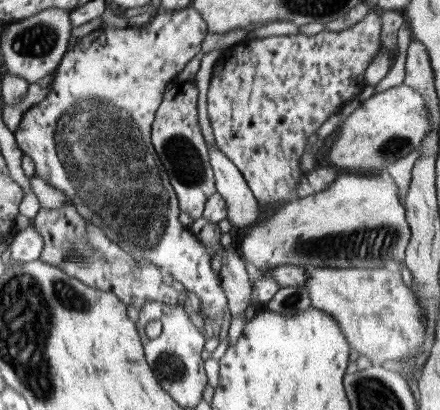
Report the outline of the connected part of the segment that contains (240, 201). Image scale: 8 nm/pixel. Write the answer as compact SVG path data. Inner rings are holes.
M208 146L215 186L227 205L227 218L237 227L251 226L259 218L259 203L239 169L215 146Z

